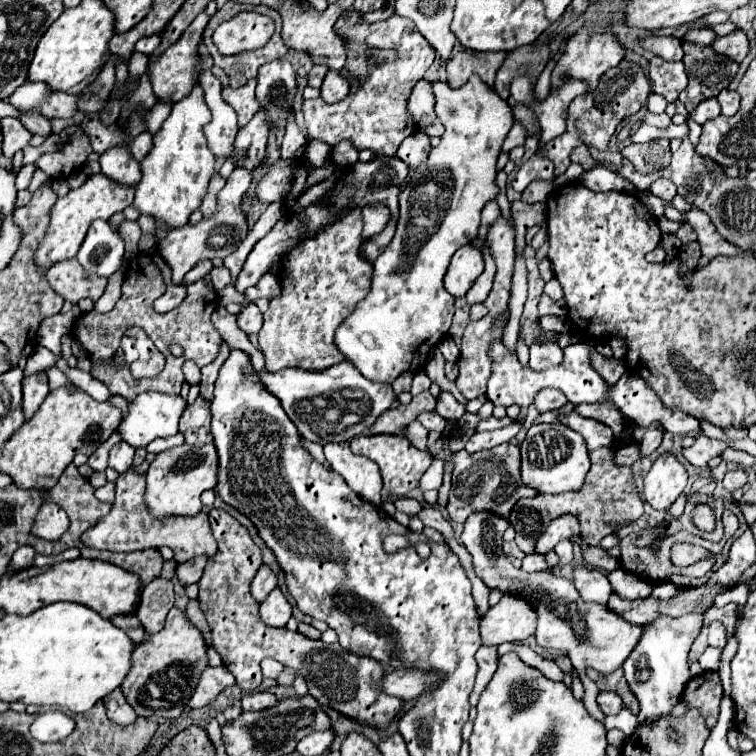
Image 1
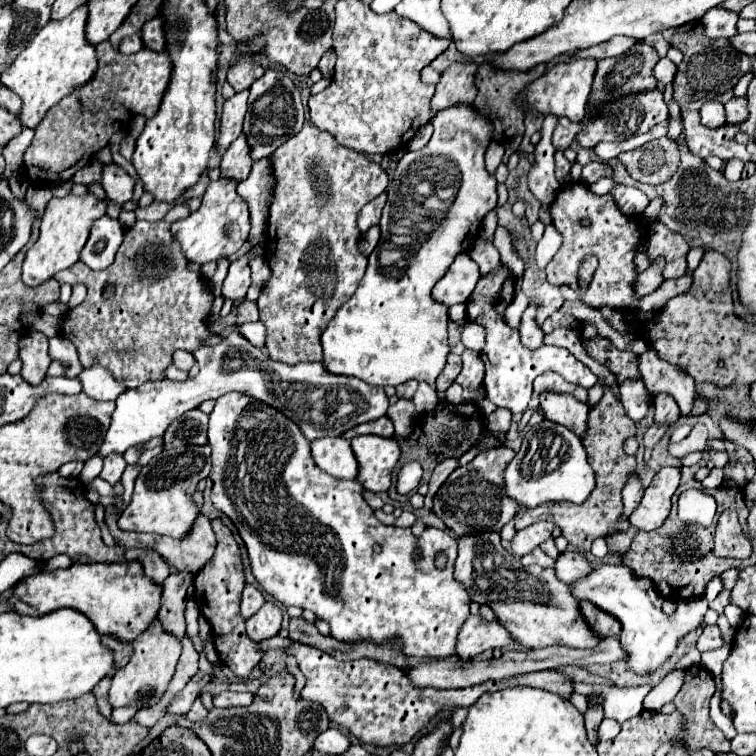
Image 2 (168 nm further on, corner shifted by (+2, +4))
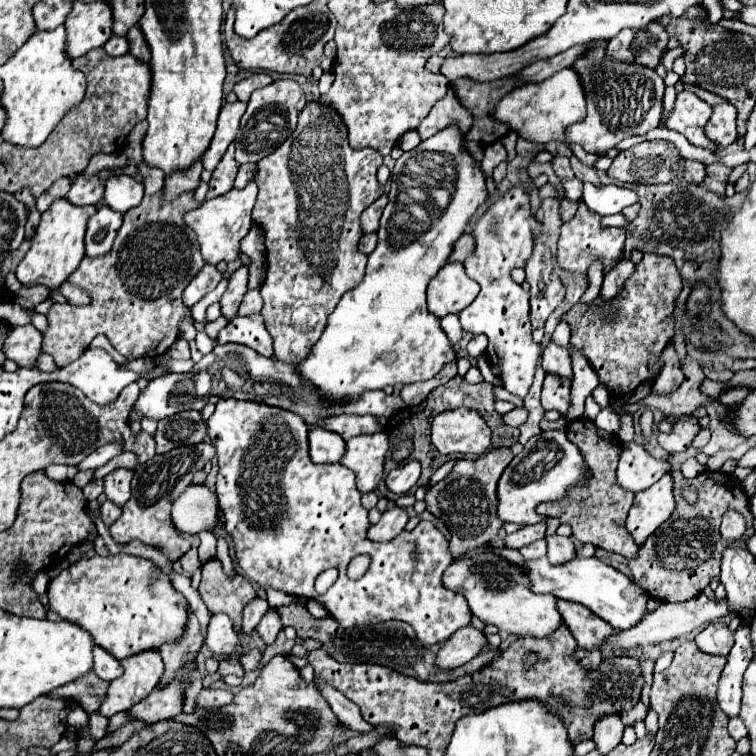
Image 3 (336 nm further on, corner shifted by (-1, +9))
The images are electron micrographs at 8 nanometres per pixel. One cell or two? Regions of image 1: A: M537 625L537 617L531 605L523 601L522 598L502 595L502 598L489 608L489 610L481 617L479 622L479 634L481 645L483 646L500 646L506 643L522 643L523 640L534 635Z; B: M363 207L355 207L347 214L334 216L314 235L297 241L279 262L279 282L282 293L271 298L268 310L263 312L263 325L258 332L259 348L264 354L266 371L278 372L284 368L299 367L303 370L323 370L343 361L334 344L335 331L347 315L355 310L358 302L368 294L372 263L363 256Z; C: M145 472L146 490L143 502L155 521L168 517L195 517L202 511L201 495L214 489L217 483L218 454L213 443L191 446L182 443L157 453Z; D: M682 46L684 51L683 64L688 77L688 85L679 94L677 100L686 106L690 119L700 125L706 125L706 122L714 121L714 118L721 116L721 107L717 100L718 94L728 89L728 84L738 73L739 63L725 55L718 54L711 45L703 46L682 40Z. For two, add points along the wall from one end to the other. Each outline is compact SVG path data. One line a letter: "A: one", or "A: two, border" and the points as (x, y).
A: one
B: one
C: one
D: two, border (716, 97), (703, 100), (689, 113)

